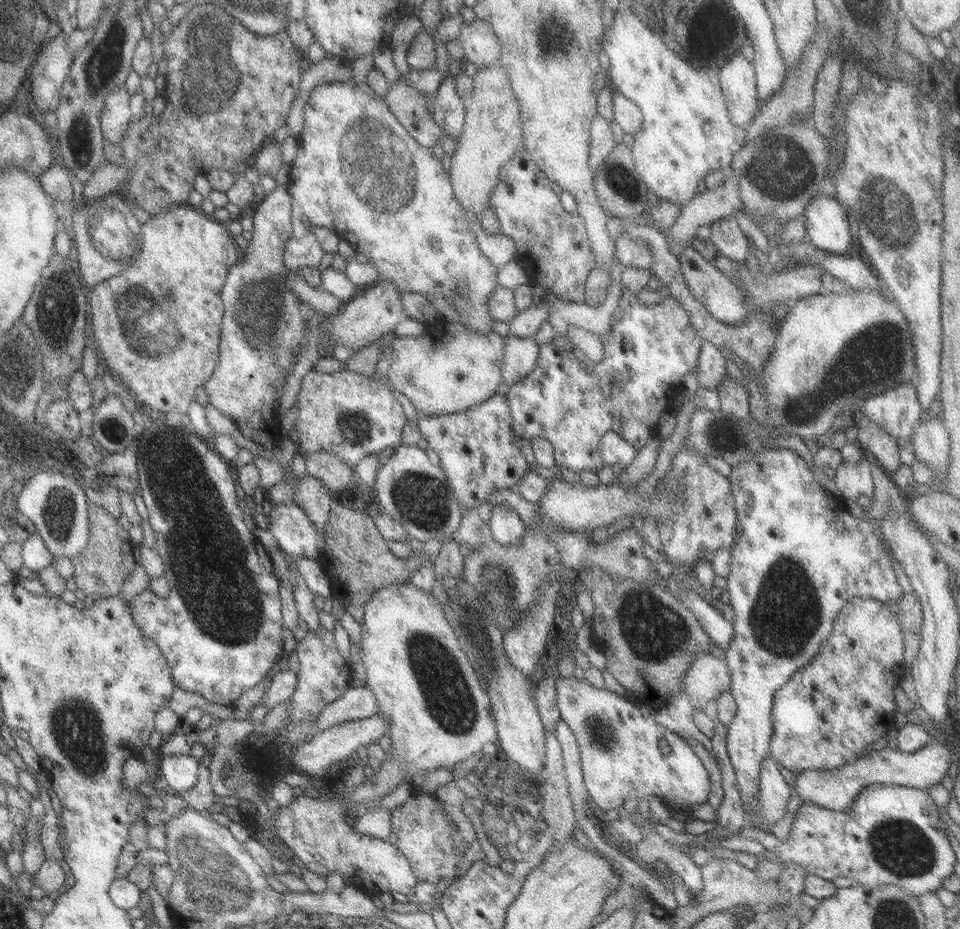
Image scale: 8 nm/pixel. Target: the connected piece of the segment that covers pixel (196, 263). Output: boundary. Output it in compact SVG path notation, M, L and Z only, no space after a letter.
M175 205L161 214L151 216L147 222L139 225L138 243L131 258L125 261L125 265L120 271L107 280L99 282L95 286L90 287L89 292L89 324L91 324L91 335L95 340L95 353L97 358L101 359L107 367L110 375L125 388L131 397L137 403L143 402L147 408L155 412L167 414L167 412L179 412L185 415L189 405L195 401L195 390L203 387L203 384L209 379L210 374L215 369L218 362L219 352L219 326L222 326L223 305L220 297L220 289L224 283L227 271L241 257L241 252L235 242L230 237L227 228L219 223L207 218L198 209L187 205Z

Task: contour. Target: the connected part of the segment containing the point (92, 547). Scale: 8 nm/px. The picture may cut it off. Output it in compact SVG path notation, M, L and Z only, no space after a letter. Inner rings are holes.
M87 503L89 534L86 545L77 553L70 556L73 566L72 580L76 589L87 600L109 598L120 594L122 582L136 565L133 557L132 543L127 532L117 523L117 519L95 504Z

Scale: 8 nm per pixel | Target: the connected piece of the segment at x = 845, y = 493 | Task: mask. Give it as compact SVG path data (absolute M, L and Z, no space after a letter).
M861 458L857 463L848 463L841 460L834 469L833 483L837 489L836 496L846 503L856 501L859 496L873 494L871 471L868 462Z

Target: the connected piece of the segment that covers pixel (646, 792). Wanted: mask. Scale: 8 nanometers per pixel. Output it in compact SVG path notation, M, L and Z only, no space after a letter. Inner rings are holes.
M558 671L552 672L555 676L556 695L555 706L562 720L574 734L578 753L580 754L581 774L584 787L601 812L616 812L623 807L625 798L651 801L660 798L663 802L668 800L675 804L675 809L685 813L688 818L689 811L695 804L706 802L709 792L709 778L707 771L697 756L687 745L687 741L676 735L664 726L658 725L652 714L642 716L637 705L625 697L619 697L611 691L595 688L588 685L583 679L573 675L563 678Z

